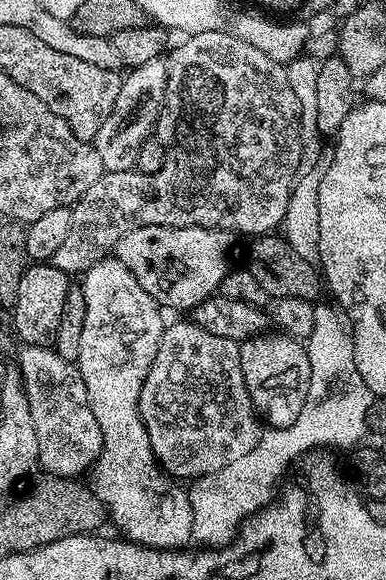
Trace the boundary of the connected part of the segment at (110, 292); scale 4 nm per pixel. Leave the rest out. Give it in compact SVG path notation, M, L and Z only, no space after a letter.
M118 265L116 271L118 273L91 271L80 282L84 295L84 331L80 331L80 355L76 364L88 391L92 415L96 415L96 424L103 436L102 450L94 460L88 484L105 505L109 520L112 525L114 521L125 540L132 541L135 545L144 545L148 549L178 551L189 546L186 544L191 544L192 541L190 494L185 488L181 489L178 486L181 484L165 472L154 458L140 415L140 391L144 387L144 379L148 379L152 359L156 359L156 351L160 347L164 313L152 295L148 295L148 291L136 283L136 275L132 275L128 267Z

